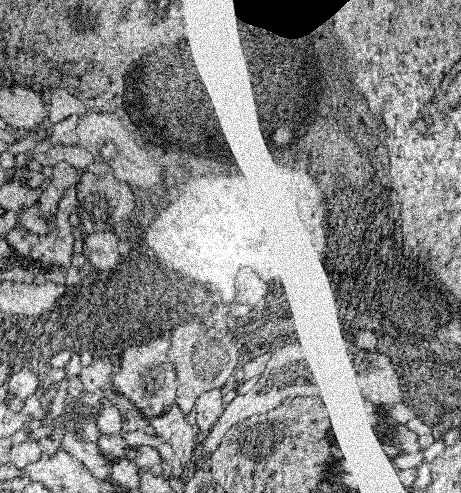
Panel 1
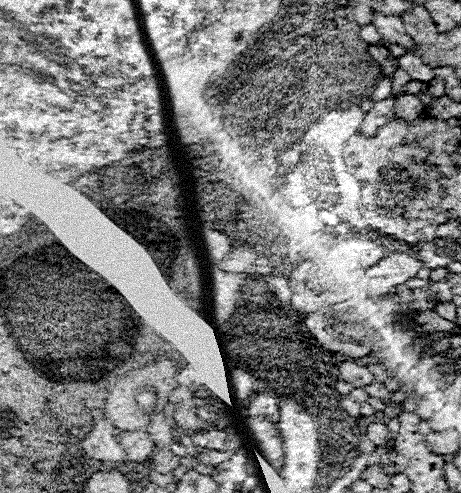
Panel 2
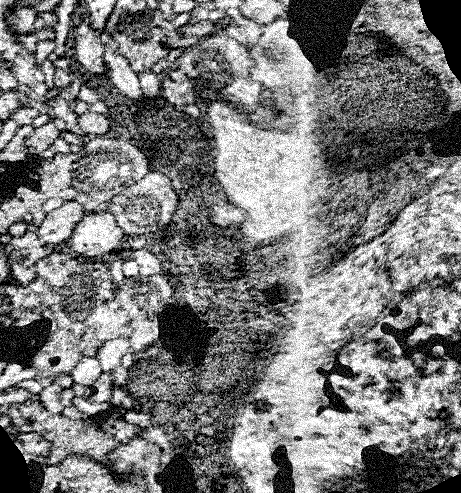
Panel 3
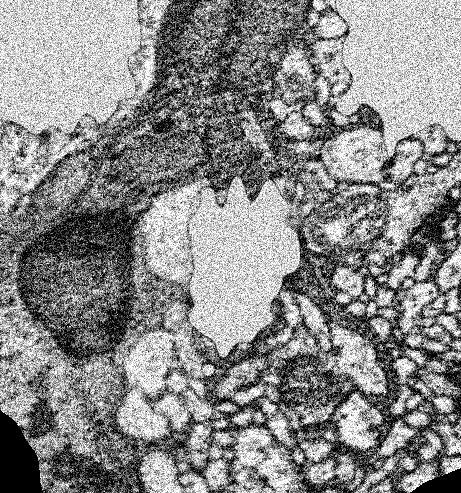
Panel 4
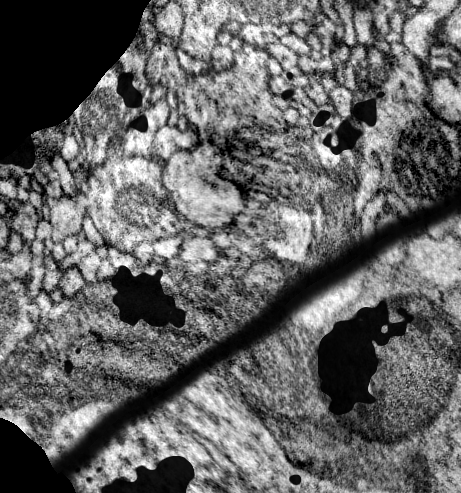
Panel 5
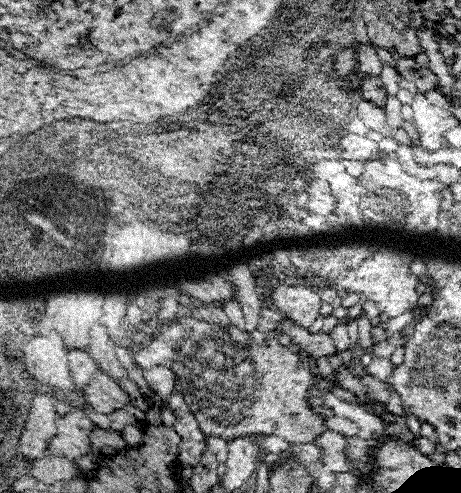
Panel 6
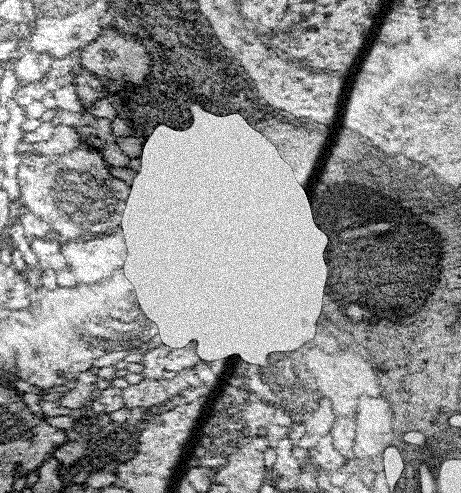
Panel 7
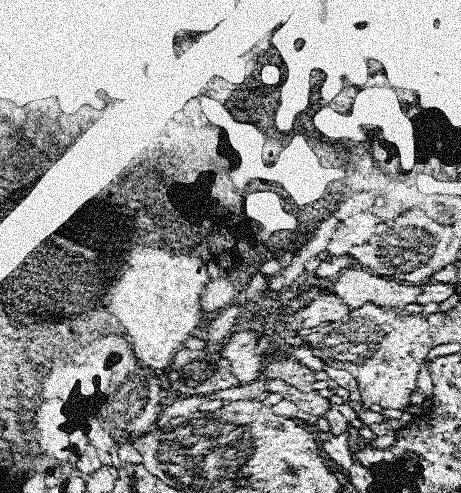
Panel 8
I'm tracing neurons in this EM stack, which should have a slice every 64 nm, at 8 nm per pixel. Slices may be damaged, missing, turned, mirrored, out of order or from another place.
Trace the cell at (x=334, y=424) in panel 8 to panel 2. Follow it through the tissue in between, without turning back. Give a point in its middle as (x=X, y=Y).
(x=377, y=390)

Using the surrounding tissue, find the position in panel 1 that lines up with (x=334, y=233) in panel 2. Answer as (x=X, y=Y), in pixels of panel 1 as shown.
(x=232, y=392)

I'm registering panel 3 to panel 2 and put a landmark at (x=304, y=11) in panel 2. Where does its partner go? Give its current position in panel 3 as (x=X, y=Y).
(x=212, y=435)

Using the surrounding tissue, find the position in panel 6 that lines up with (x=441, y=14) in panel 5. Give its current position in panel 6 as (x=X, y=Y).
(x=308, y=487)

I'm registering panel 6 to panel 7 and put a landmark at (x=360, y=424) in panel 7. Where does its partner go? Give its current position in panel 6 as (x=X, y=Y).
(x=63, y=362)

